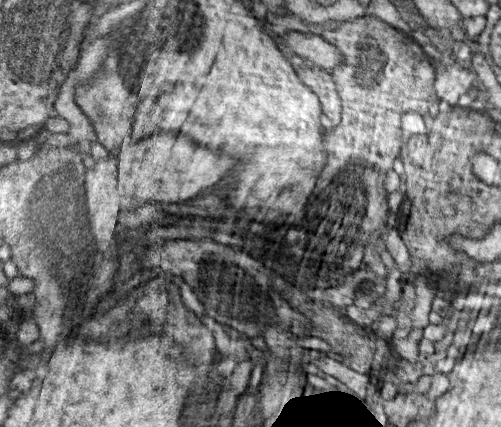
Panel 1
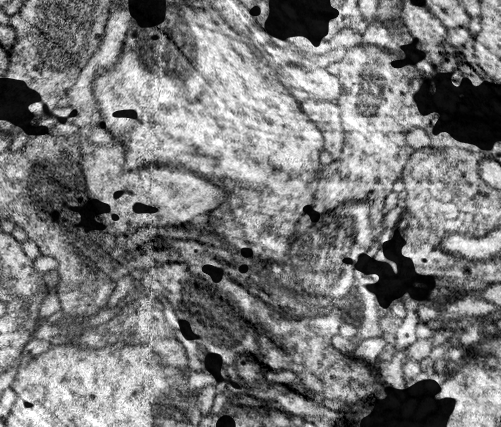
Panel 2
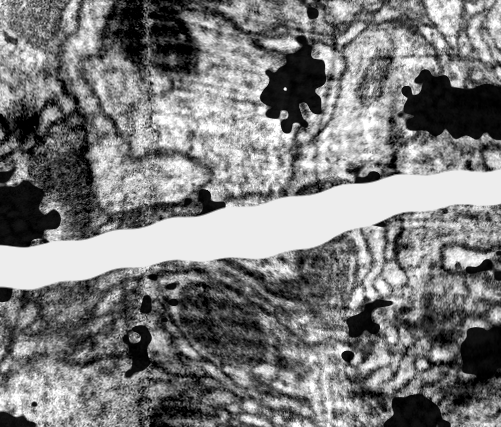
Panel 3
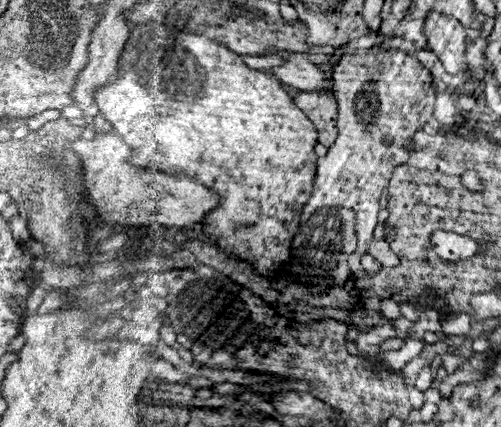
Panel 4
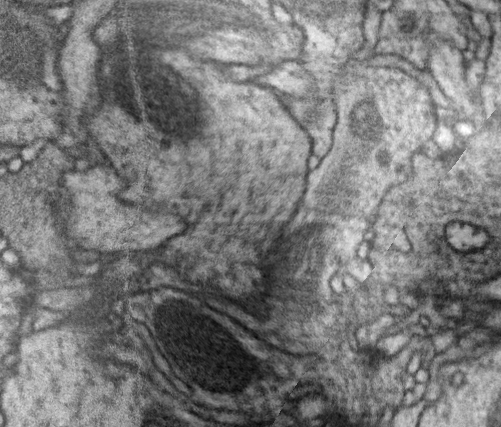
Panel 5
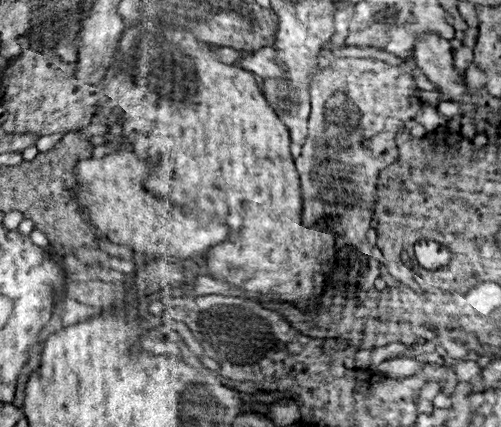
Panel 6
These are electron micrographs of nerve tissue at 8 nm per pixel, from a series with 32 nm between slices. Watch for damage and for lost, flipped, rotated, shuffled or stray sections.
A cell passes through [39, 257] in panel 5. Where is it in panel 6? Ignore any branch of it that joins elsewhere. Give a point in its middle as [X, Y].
[38, 191]

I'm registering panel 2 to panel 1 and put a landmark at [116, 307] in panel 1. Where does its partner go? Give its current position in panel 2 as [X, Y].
[109, 321]

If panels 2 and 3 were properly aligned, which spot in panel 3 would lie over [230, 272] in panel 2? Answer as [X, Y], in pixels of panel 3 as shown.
[241, 287]

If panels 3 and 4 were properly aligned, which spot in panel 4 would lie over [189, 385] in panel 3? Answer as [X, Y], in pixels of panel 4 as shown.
[165, 372]

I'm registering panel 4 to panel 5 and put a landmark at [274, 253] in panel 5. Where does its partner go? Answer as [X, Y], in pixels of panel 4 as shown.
[300, 236]

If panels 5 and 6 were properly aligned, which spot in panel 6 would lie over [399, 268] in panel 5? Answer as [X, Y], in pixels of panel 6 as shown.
[411, 303]

